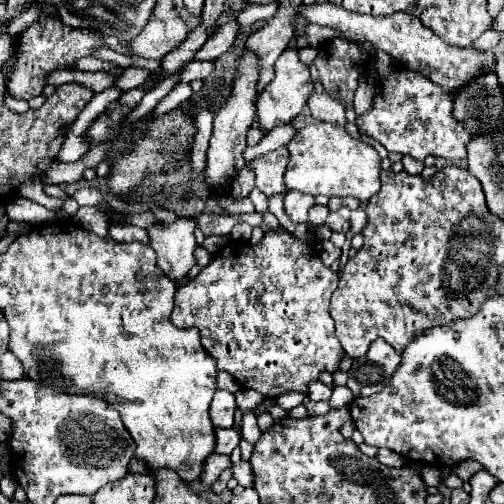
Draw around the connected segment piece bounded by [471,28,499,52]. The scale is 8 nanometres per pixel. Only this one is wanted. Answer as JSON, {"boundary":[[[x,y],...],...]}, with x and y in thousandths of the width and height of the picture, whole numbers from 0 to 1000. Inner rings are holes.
{"boundary":[[[970,56],[962,67],[954,67],[954,71],[935,87],[935,95],[962,103],[962,99],[974,99],[974,95],[982,91],[982,83],[990,83],[990,71]]]}

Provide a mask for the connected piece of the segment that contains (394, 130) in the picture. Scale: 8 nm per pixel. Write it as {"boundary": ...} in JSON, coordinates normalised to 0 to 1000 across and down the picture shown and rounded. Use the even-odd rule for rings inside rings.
{"boundary":[[[792,131],[748,175],[744,210],[736,222],[708,230],[708,254],[720,266],[740,270],[772,302],[796,302],[827,317],[843,317],[851,306],[875,310],[883,317],[919,317],[927,313],[927,286],[935,270],[899,234],[895,210],[895,187],[883,175],[831,143]]]}

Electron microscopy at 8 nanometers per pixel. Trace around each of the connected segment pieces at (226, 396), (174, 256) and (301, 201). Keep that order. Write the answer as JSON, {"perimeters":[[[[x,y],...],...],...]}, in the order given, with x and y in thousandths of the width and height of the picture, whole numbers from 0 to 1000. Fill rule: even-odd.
{"perimeters":[[[[431,774],[419,798],[419,833],[431,849],[462,849],[462,825],[470,813],[466,786],[450,774]]],[[[355,429],[347,440],[312,440],[292,452],[304,496],[315,504],[312,528],[339,552],[359,556],[387,524],[383,496],[387,456],[395,452],[387,429]]],[[[569,381],[565,389],[565,425],[581,437],[581,440],[609,440],[609,421],[613,413],[625,405],[621,389],[609,385],[593,385],[593,381]]]]}

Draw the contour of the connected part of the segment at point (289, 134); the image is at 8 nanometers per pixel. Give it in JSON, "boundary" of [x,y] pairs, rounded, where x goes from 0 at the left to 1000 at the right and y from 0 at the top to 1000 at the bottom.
{"boundary":[[[577,246],[542,254],[538,266],[530,266],[510,290],[490,294],[490,298],[482,302],[482,313],[486,313],[490,321],[502,321],[510,310],[522,310],[522,306],[530,306],[530,302],[538,302],[538,298],[546,298],[546,294],[554,294],[554,290],[569,290],[569,282],[585,270],[585,262],[589,262],[589,258],[585,258]]]}

